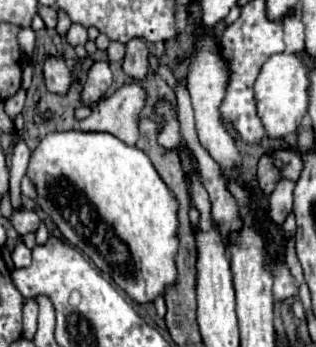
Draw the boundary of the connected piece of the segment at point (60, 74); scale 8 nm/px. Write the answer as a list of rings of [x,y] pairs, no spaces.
[[[53,56],[47,58],[43,74],[45,74],[45,86],[49,92],[59,94],[59,96],[65,96],[69,92],[71,70],[67,68],[63,58],[53,58]]]

